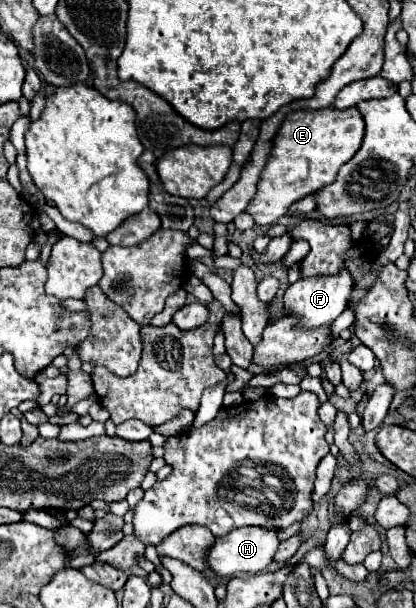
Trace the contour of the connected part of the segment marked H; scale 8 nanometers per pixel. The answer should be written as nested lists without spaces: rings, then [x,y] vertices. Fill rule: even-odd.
[[[240,527],[240,529],[232,529],[226,537],[218,537],[216,539],[216,543],[212,545],[212,549],[208,553],[208,563],[216,571],[218,577],[234,577],[234,575],[240,575],[240,573],[262,573],[272,563],[274,553],[278,551],[280,543],[282,543],[282,539],[278,537],[278,529],[260,529],[260,527]]]

